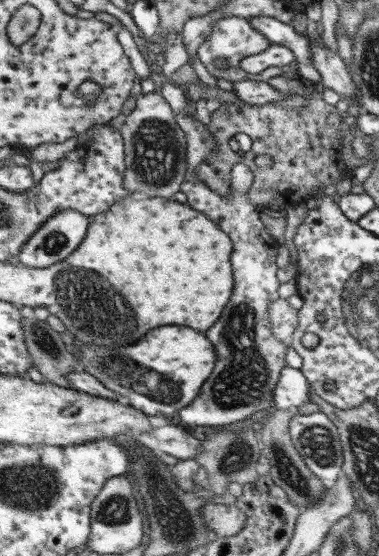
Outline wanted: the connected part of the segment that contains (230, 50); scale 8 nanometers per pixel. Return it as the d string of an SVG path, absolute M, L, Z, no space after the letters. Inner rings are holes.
M235 16L225 17L221 19L219 23L213 25L212 35L207 39L207 42L204 42L200 46L197 57L215 79L225 79L225 81L230 81L232 84L247 80L267 83L271 78L285 76L285 68L269 67L267 70L264 70L257 75L253 75L245 72L245 69L241 68L241 63L242 60L248 56L265 52L271 45L272 43L266 39L266 36L263 36L255 27L253 27L253 22L249 21L249 19ZM219 57L228 60L228 66L230 68L229 74L227 74L227 72L217 72L215 63L217 63Z

